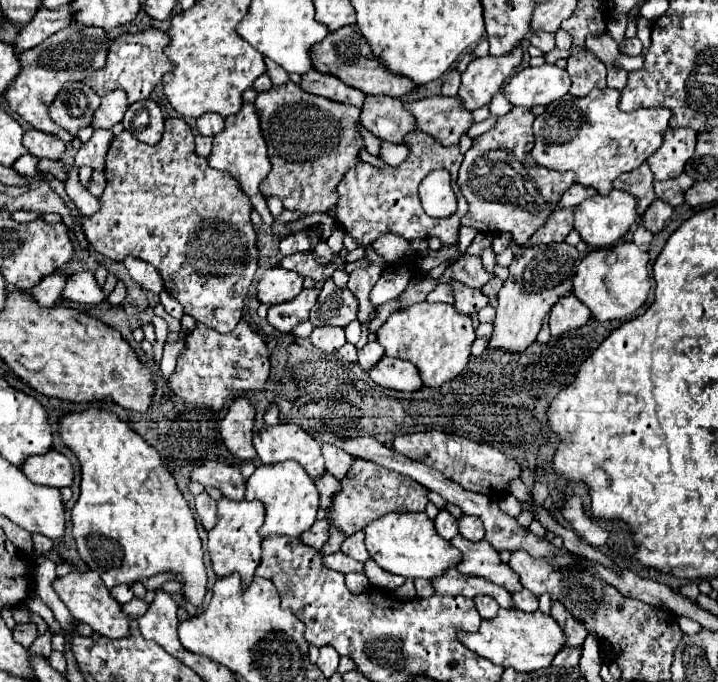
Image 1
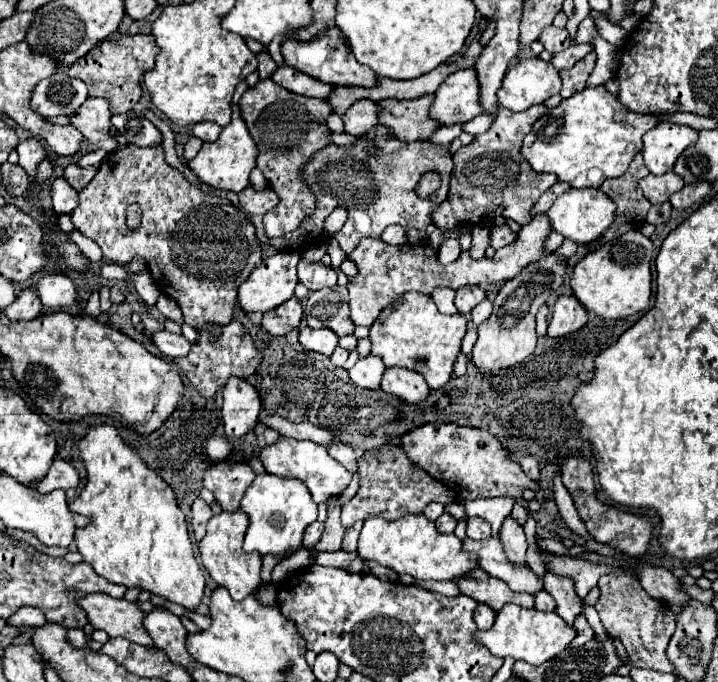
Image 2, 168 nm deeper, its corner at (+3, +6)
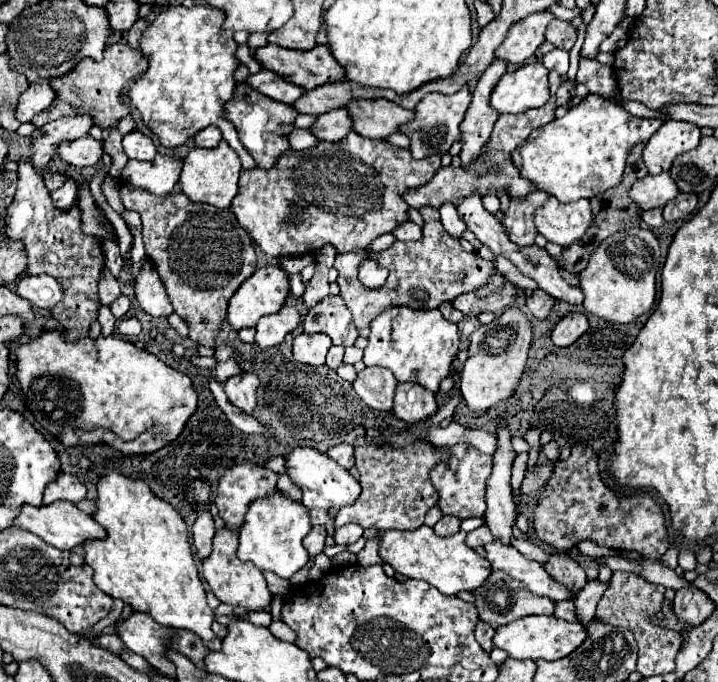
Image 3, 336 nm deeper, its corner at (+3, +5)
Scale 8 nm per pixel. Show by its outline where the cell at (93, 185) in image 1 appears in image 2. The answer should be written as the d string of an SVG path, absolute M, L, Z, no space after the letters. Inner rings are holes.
M72 164L72 166L68 166L68 168L64 168L64 178L76 188L78 192L84 188L92 178L94 178L94 166L88 166L86 170L84 168L80 168L80 166L76 166L76 164Z

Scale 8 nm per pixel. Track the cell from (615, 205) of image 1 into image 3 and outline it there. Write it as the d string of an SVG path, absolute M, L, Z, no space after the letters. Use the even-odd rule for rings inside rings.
M548 197L546 203L534 211L534 225L546 241L568 247L580 241L588 225L592 225L590 201L558 203L556 197Z

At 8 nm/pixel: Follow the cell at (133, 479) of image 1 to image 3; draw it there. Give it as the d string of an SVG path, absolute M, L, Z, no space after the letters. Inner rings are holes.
M108 471L98 481L98 511L94 519L108 531L104 541L84 543L86 563L94 569L94 583L110 597L122 599L132 611L152 615L166 627L196 633L204 647L220 651L222 641L212 633L214 611L206 603L206 591L198 577L188 543L188 527L180 513L158 499L144 481Z

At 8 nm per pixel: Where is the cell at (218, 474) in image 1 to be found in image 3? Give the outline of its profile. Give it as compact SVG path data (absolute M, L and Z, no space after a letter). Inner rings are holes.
M254 463L226 469L218 485L218 495L214 499L226 527L240 531L250 503L270 497L274 491L278 491L276 481L278 473Z

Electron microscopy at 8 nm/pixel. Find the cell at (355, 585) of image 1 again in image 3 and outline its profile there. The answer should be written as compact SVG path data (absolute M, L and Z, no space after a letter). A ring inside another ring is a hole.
M370 539L370 541L366 541L366 547L358 553L358 563L362 565L372 565L372 563L378 563L380 561L380 555L378 555L378 549L380 549L380 543L378 543L380 539Z

